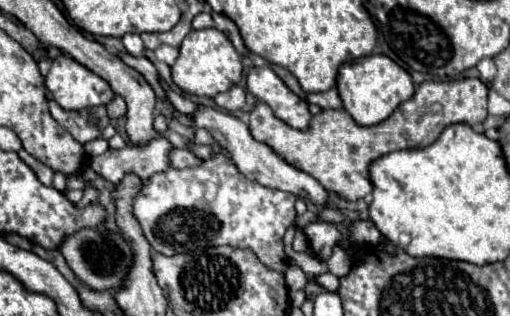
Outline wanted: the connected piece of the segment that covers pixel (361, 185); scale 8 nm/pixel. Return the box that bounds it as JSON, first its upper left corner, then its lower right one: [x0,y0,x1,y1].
[249,78,487,200]

